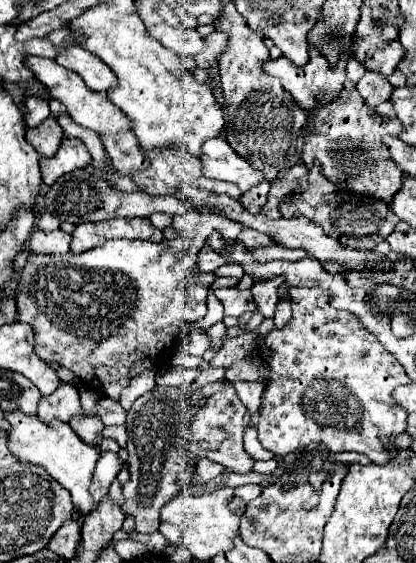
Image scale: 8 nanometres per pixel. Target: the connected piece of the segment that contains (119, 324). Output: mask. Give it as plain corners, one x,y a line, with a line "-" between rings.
186,212
182,215
175,215
172,219
172,225
175,229
175,238
173,240
161,240
159,244
155,242
149,242
149,240
109,240
105,242
103,246
97,246
93,250
87,250
85,254
65,254
65,256
51,256
51,254
31,254
27,266
21,270
21,294
17,294
17,312
19,312
19,322
25,322
33,328
33,334
35,334
35,352
39,354
39,358
47,360
47,362
57,362
59,366
71,370
87,388
93,388
97,390
99,394
119,402
119,396
123,392
123,388
129,386
131,378
139,376
141,372
145,370
151,370
151,368
157,368
155,364
155,358
151,356
151,352
171,352
171,350
181,350
183,344
187,344
187,336
183,334
189,334
193,322
201,320
207,312
207,292
209,292
209,286
213,284
215,276
213,274
205,274
197,268
197,254
199,250
203,248
207,236
218,230
222,232
222,236
231,240
237,240
237,236
242,231
244,226
232,220
225,220
217,214
203,214
203,212

